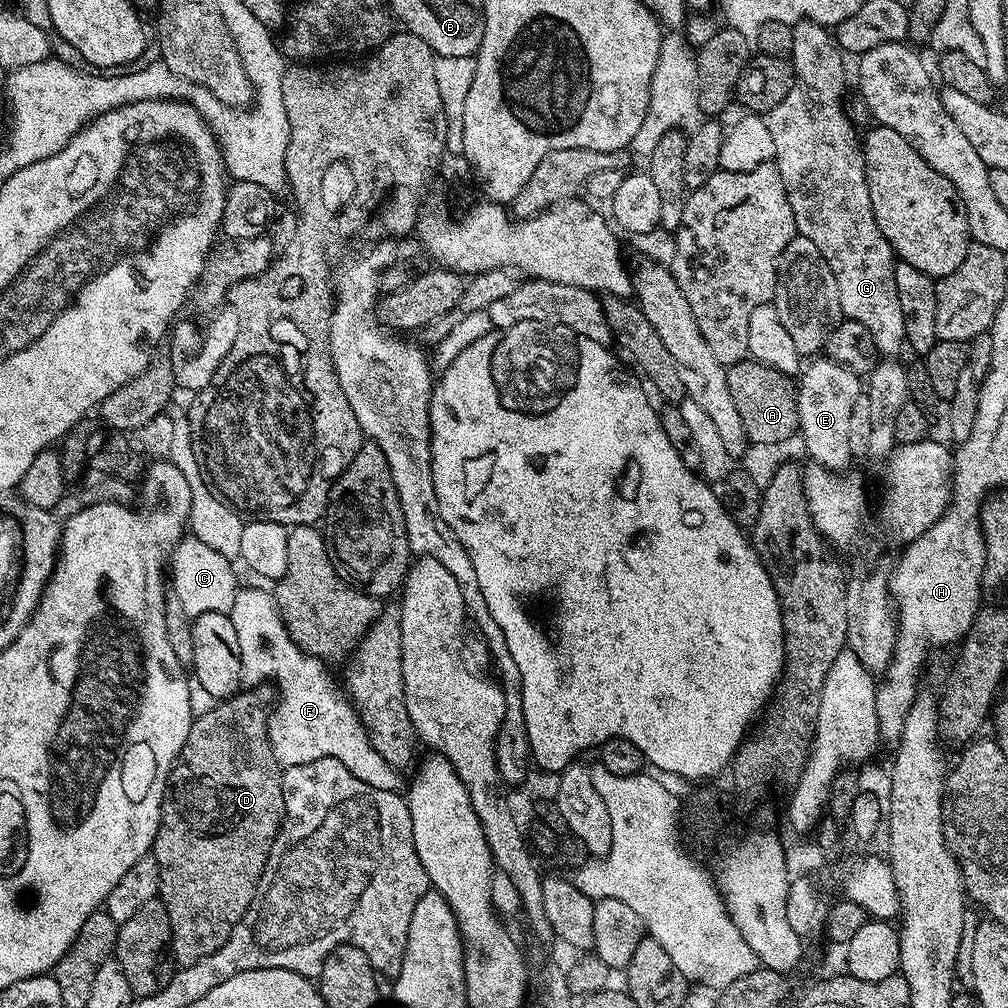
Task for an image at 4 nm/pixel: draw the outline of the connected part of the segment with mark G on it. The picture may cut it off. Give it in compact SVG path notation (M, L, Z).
M803 19L803 20L798 21L797 24L792 25L792 30L793 30L793 48L792 48L792 51L790 53L790 61L791 61L792 67L794 69L794 75L795 75L794 84L793 84L793 87L791 88L790 92L788 92L786 98L784 98L784 100L782 100L782 102L780 102L780 104L778 104L778 106L773 108L772 111L770 111L770 113L768 113L766 116L766 119L768 121L768 125L770 126L771 138L774 141L774 150L775 150L774 163L777 167L777 172L779 174L779 177L782 178L785 203L788 204L791 208L793 227L795 228L795 231L797 232L797 235L809 238L810 242L814 243L814 246L817 246L818 252L820 254L822 254L822 256L824 258L826 258L827 265L830 266L831 273L834 274L835 282L838 285L839 304L840 304L841 315L845 319L858 321L859 324L866 326L868 332L871 334L871 336L873 338L873 344L877 350L877 353L879 355L882 355L883 357L886 357L886 358L894 358L894 357L897 357L898 355L901 355L900 352L902 350L905 351L906 343L907 343L907 340L905 338L905 323L903 321L902 308L900 307L900 305L898 303L897 287L894 283L893 270L894 270L895 265L896 265L896 255L895 255L895 252L893 251L892 247L890 246L890 244L887 242L885 235L882 234L882 232L878 229L877 220L874 218L873 210L872 210L872 207L870 206L870 194L869 194L868 180L867 180L867 176L865 174L863 149L860 147L859 137L857 136L857 138L856 138L856 134L852 128L852 124L851 124L851 122L850 122L850 120L849 120L849 118L848 118L848 116L847 116L847 114L846 114L846 112L842 106L842 96L844 94L844 88L846 86L846 76L844 74L844 62L842 60L842 58L844 58L844 56L843 56L843 53L841 52L840 48L837 47L837 43L834 39L833 33L831 31L829 31L829 29L827 27L825 27L825 25L815 24L812 20Z

